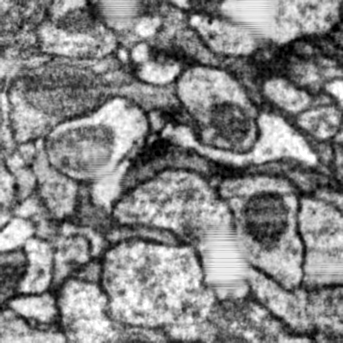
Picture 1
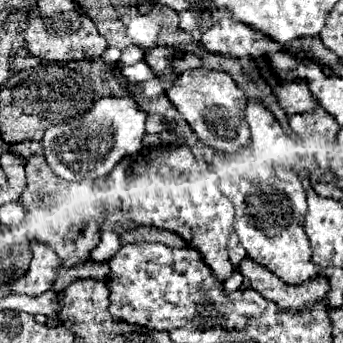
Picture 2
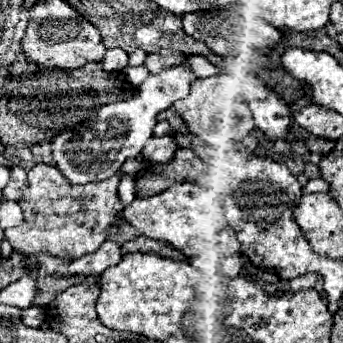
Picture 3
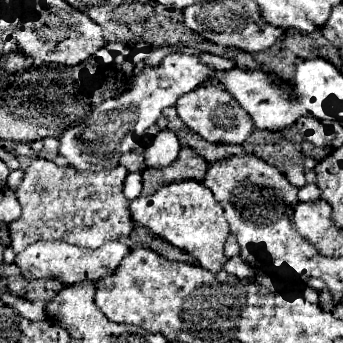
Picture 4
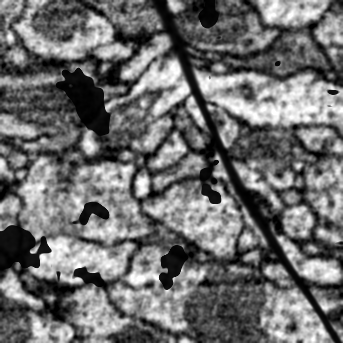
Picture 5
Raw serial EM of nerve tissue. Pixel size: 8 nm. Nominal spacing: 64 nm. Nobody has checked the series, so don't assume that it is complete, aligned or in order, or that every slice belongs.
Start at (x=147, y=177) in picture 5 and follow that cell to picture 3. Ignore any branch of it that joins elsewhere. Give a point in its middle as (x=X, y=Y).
(x=127, y=190)

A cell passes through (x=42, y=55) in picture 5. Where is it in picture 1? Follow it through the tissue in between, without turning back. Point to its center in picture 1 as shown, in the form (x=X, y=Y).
(x=70, y=29)

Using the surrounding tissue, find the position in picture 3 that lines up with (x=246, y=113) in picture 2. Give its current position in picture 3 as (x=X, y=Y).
(x=252, y=106)

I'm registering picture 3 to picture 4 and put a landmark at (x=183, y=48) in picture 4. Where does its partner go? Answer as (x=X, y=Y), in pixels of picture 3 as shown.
(x=182, y=54)

